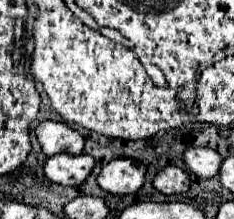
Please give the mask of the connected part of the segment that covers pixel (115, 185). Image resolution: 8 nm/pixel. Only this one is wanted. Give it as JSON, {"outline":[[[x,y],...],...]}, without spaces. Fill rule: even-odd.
{"outline":[[[114,159],[98,175],[98,185],[114,195],[136,193],[146,175],[146,165],[132,159]]]}

